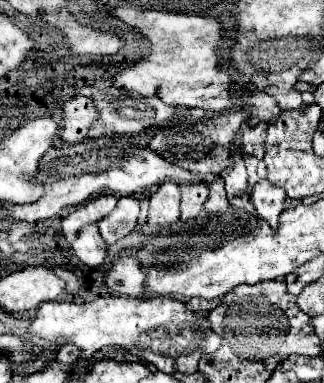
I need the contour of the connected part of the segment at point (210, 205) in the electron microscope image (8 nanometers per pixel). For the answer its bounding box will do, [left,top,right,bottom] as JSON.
[205,178,229,214]

